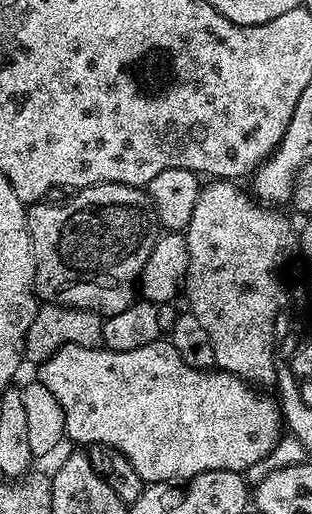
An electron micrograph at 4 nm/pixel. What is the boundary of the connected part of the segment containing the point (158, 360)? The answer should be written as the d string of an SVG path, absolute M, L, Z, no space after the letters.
M155 342L148 346L140 346L140 350L120 350L119 352L105 346L89 348L69 344L56 350L56 354L52 354L52 358L48 358L45 364L41 365L40 372L42 372L41 384L48 386L48 390L52 390L56 402L60 402L60 406L64 410L65 439L67 441L75 440L78 443L75 445L78 446L103 444L120 450L120 454L124 454L124 458L128 458L128 462L132 462L132 470L136 470L136 474L140 474L142 483L146 486L191 480L196 474L204 474L212 470L245 473L253 464L264 459L284 435L284 417L275 401L273 404L268 397L261 396L258 393L261 391L257 387L247 384L238 376L221 370L203 370L188 366L184 362L184 358L180 358L180 354L176 354L176 350L169 342Z

